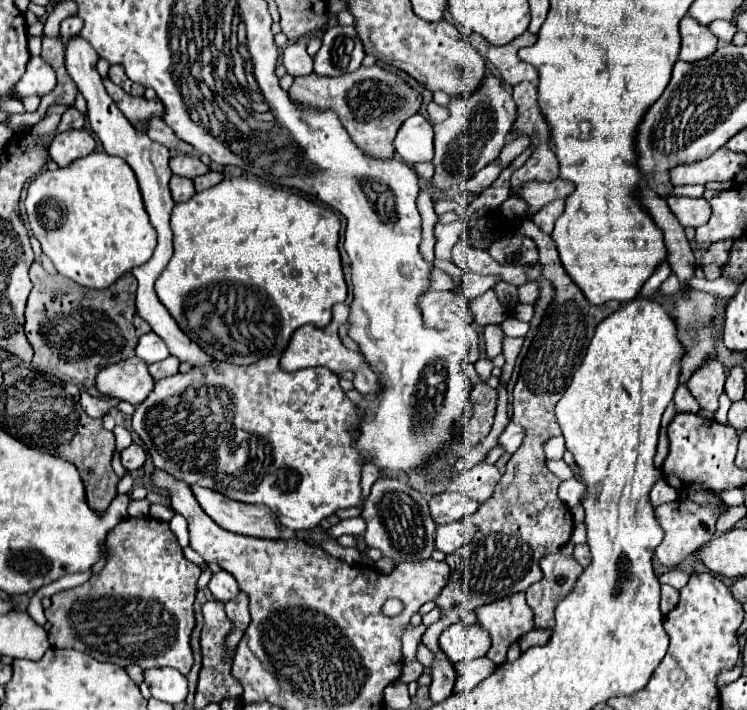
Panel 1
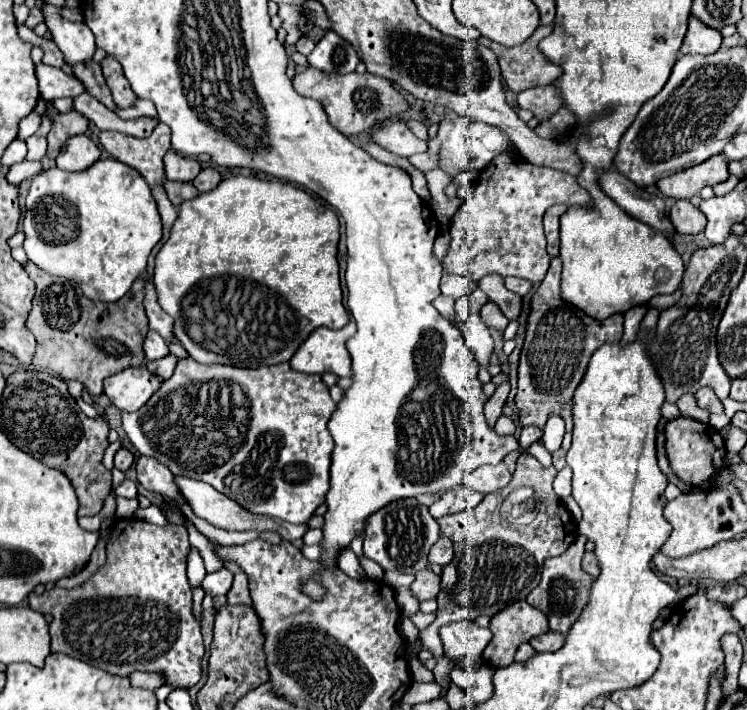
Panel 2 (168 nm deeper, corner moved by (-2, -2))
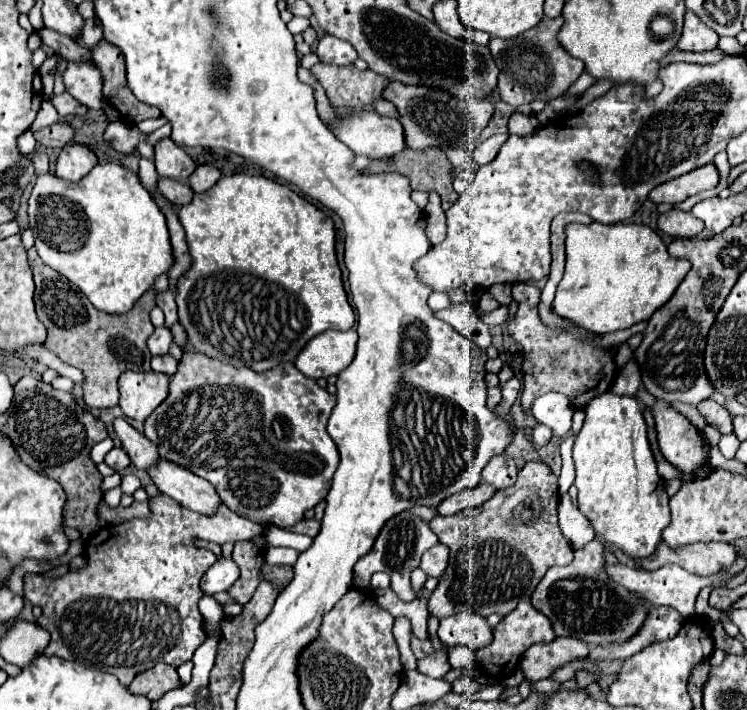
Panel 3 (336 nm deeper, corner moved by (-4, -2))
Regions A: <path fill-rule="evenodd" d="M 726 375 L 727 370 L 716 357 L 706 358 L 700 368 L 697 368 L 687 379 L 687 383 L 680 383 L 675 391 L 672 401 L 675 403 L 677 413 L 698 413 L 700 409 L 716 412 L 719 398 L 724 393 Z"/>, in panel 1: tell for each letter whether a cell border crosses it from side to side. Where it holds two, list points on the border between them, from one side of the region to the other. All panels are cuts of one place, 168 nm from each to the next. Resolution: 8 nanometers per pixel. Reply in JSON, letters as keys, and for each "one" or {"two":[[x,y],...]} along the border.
{"A":{"two":[[686,383],[688,391],[700,408]]}}

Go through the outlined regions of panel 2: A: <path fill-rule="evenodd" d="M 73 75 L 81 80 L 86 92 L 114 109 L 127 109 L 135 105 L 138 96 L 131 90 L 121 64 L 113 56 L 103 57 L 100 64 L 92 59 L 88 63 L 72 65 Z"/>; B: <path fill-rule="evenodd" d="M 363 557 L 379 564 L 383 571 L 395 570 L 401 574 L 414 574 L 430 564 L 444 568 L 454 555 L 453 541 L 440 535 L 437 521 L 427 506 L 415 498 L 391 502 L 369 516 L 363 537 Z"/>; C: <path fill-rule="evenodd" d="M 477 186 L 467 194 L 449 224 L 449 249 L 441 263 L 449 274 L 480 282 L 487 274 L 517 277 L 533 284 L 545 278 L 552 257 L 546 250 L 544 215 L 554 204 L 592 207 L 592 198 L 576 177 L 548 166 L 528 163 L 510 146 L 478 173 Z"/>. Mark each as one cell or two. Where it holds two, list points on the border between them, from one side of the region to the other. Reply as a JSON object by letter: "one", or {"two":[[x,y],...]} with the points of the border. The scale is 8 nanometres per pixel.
{"A":{"two":[[100,64],[102,75],[116,108]]},"B":{"two":[[440,535],[426,555],[428,565]]},"C":"one"}

